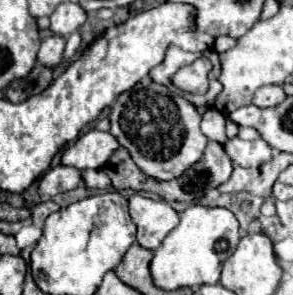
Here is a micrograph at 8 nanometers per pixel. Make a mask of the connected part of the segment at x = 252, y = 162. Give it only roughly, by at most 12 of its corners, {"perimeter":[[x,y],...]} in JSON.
{"perimeter":[[231,138],[223,144],[231,162],[257,168],[273,154],[263,140]]}

